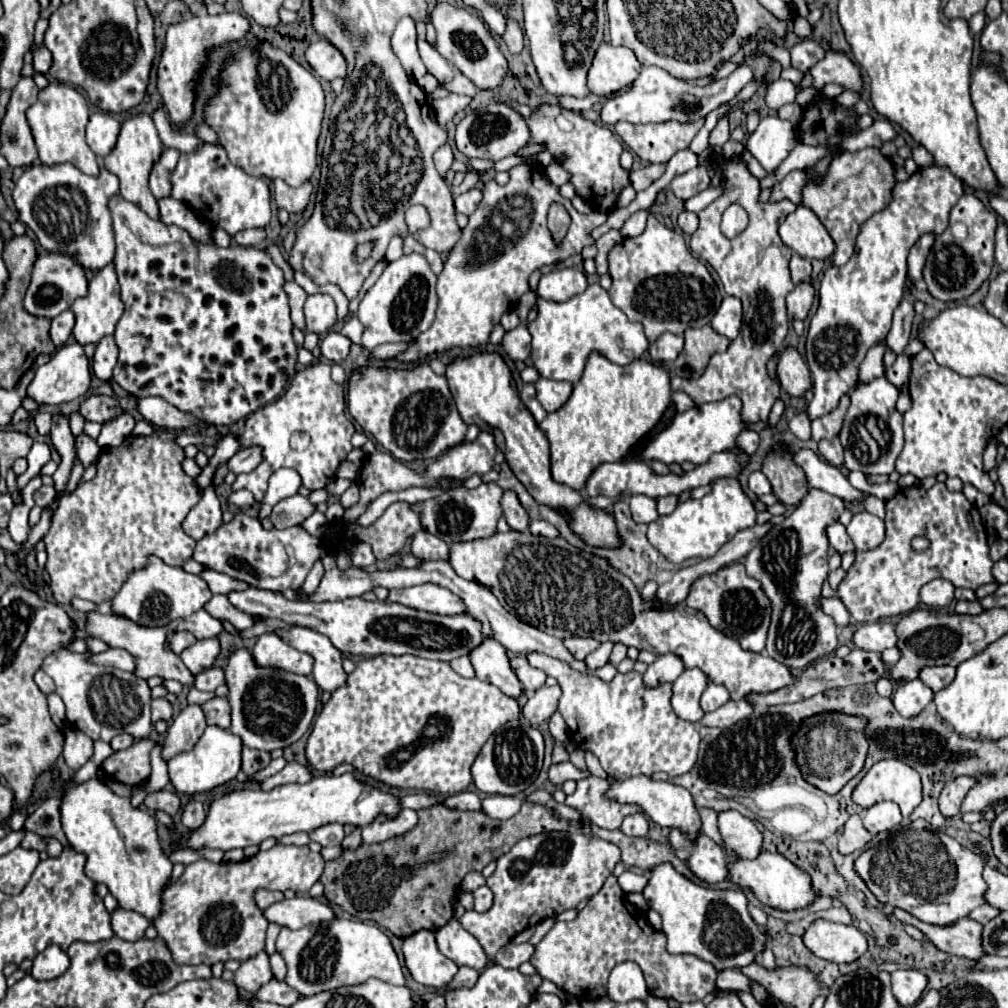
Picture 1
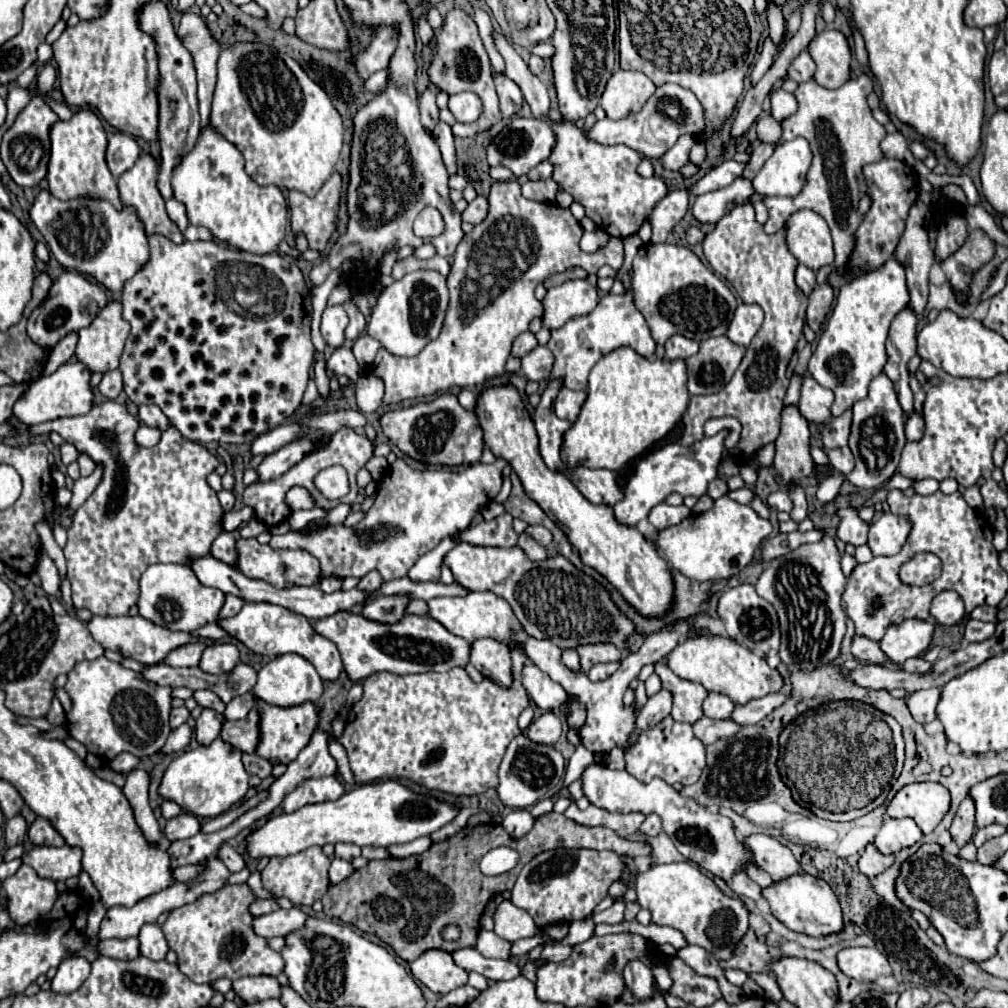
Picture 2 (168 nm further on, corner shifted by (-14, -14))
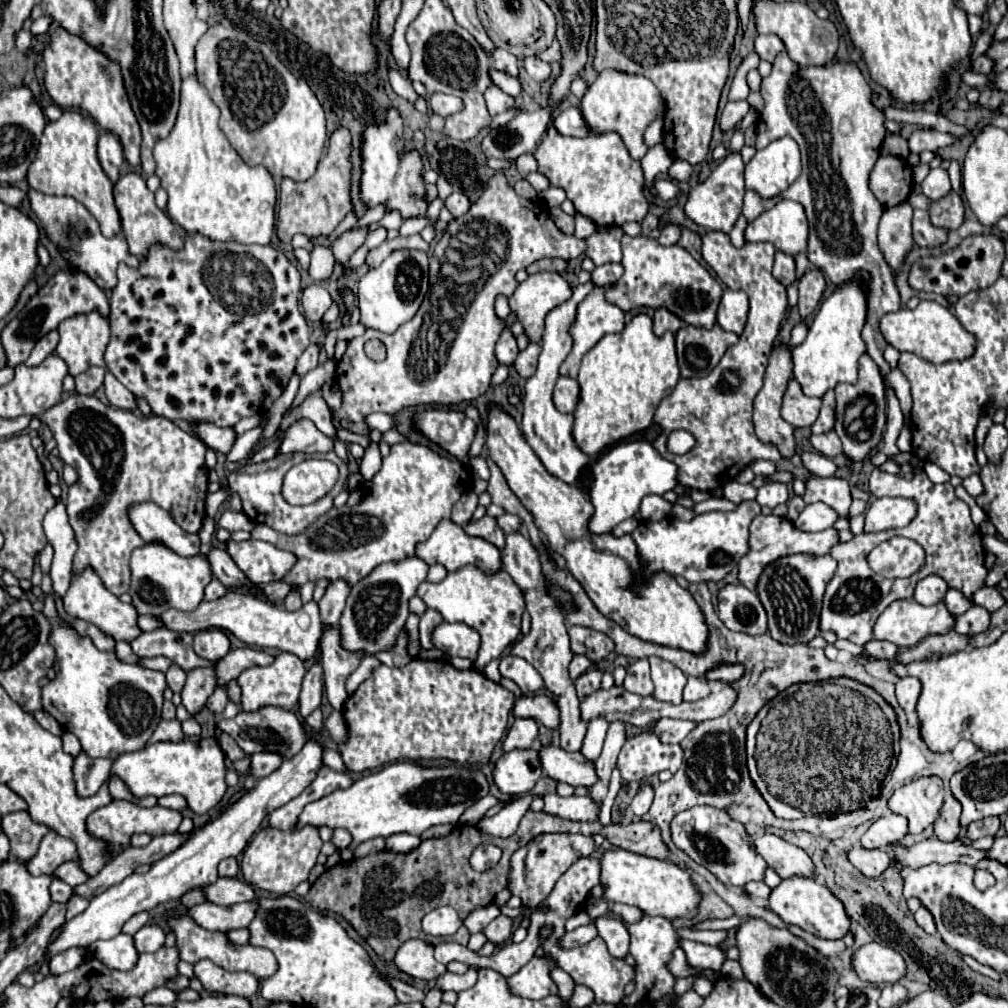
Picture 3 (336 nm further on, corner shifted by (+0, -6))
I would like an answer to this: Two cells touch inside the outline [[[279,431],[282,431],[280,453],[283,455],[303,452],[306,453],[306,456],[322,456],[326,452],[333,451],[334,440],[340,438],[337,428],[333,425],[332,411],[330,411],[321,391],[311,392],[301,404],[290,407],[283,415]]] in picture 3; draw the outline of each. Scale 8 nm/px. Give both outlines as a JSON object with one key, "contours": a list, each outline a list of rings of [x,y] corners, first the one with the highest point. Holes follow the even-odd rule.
{"contours":[[[[321,391],[311,392],[301,404],[290,407],[286,414],[283,415],[279,431],[288,430],[289,426],[302,419],[311,420],[318,430],[331,440],[340,438],[337,428],[333,425],[332,411],[330,411],[329,405],[327,405],[327,401],[323,398]]],[[[302,419],[282,431],[280,453],[283,455],[294,452],[306,453],[306,456],[325,455],[333,451],[334,440],[324,436],[317,426],[308,419]]]]}

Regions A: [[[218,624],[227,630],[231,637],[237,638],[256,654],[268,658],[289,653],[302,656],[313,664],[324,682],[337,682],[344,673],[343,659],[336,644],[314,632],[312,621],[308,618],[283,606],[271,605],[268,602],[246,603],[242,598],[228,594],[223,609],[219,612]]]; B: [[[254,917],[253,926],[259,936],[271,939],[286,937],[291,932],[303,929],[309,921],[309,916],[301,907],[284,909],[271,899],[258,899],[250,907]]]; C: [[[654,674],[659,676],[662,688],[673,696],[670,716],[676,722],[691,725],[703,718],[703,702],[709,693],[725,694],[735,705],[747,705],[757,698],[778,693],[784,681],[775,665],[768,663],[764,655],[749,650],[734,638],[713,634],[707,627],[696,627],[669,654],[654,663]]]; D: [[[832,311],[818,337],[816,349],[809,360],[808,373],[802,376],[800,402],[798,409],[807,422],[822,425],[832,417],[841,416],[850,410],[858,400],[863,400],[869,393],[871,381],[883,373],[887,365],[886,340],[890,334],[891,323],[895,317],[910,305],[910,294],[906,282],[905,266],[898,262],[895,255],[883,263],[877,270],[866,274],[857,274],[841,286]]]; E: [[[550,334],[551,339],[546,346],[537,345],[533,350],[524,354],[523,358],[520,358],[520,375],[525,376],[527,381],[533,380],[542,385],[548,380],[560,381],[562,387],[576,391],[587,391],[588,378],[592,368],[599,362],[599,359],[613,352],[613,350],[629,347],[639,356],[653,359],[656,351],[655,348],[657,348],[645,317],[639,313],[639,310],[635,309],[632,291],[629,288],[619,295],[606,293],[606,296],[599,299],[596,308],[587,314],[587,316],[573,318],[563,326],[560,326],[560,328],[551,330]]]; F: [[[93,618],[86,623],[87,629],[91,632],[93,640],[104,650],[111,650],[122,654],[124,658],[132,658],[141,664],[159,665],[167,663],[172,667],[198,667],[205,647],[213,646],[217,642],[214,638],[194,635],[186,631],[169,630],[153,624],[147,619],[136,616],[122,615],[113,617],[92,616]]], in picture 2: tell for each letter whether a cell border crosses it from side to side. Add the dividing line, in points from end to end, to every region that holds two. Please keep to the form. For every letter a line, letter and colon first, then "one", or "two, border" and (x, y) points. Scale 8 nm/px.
A: two, border (245, 602), (234, 615), (218, 619)
B: two, border (281, 908), (267, 913), (254, 917)
C: two, border (660, 660), (680, 677), (700, 683), (709, 692)
D: two, border (808, 373), (832, 392), (833, 400), (830, 405), (832, 416)
E: two, border (547, 345), (546, 347), (553, 357), (549, 373), (550, 379)
F: two, border (206, 646), (201, 641), (180, 645), (165, 658), (165, 661)

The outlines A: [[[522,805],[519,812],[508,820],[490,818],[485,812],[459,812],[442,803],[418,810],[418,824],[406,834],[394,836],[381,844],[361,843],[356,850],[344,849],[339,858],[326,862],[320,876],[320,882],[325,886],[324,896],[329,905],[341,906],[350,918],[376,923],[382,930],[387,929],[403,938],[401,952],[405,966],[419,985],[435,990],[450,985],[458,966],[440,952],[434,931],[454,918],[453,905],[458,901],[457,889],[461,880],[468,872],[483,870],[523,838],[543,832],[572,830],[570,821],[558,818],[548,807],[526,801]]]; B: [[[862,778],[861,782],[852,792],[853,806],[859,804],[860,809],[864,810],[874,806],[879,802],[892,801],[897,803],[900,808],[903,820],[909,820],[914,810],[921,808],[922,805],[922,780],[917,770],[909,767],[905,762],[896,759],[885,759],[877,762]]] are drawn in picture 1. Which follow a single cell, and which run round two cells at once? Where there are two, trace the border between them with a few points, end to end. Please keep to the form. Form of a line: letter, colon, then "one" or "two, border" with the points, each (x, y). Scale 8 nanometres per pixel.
A: two, border (433, 931), (431, 929), (419, 929), (403, 939)
B: one

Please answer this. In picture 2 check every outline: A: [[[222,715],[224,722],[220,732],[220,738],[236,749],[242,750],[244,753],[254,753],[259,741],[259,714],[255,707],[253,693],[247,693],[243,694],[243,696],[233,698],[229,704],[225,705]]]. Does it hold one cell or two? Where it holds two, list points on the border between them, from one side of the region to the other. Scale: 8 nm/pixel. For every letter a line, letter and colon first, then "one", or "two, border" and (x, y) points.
A: two, border (254, 707), (243, 717), (224, 721)

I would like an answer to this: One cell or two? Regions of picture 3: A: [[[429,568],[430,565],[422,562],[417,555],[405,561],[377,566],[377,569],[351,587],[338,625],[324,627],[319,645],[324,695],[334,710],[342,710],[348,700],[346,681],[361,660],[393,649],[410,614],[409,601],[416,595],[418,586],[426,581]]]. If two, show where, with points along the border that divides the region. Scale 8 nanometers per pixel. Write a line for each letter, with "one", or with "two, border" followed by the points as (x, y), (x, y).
A: two, border (338, 625), (340, 643), (349, 651), (360, 652), (364, 656)

